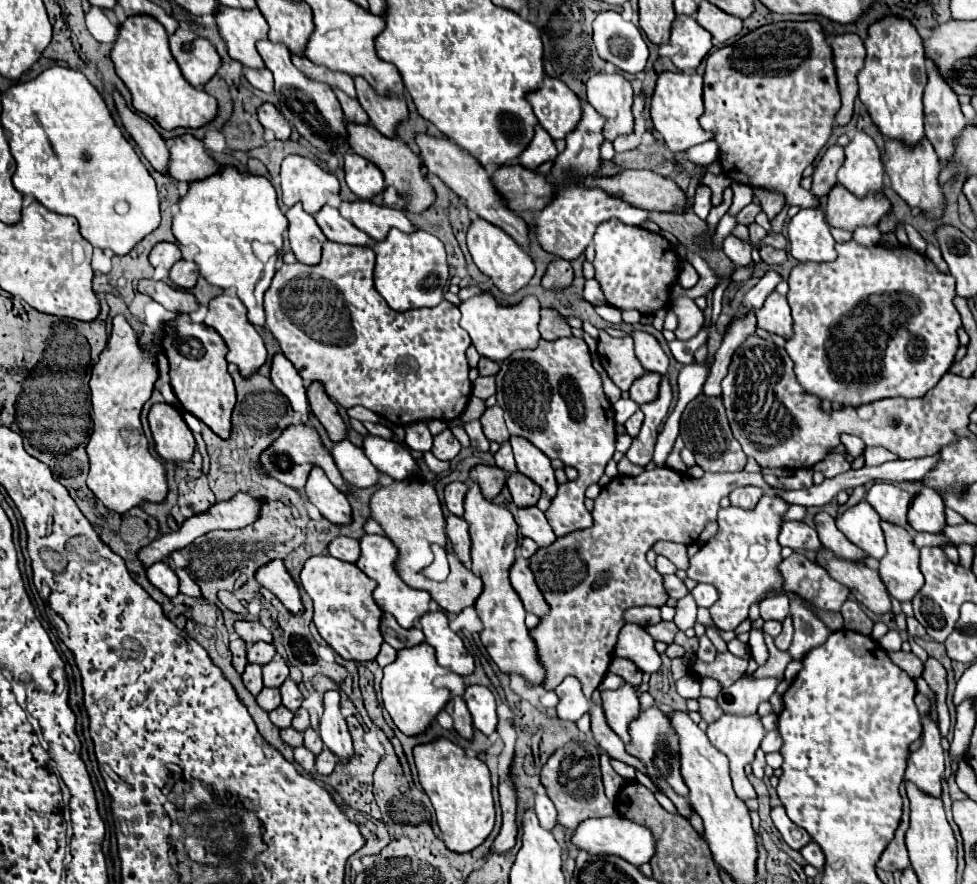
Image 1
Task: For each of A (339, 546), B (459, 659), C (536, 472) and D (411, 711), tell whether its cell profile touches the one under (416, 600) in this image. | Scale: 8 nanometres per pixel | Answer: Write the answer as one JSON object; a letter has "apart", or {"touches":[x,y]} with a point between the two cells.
{"A":{"touches":[359,551]},"B":{"touches":[420,617]},"C":"apart","D":"apart"}

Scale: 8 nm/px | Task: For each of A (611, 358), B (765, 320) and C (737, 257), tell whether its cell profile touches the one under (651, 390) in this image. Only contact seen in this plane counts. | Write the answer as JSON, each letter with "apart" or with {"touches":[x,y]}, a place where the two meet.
{"A":{"touches":[635,379]},"B":"apart","C":"apart"}

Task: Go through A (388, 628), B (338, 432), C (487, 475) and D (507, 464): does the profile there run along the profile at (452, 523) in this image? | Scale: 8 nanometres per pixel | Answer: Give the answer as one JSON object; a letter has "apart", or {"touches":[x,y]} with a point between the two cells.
{"A":"apart","B":"apart","C":"apart","D":"apart"}

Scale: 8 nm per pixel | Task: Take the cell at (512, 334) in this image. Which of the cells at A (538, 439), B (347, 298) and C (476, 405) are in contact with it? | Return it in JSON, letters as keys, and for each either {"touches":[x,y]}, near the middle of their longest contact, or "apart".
{"A":{"touches":[520,349]},"B":{"touches":[461,326]},"C":"apart"}

